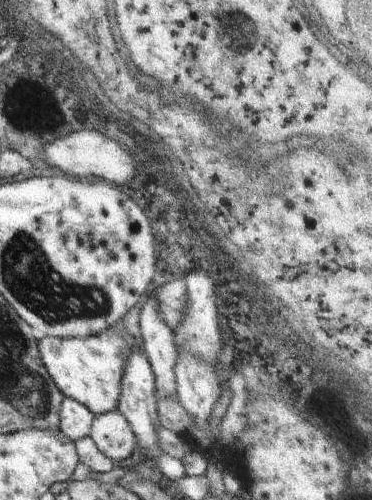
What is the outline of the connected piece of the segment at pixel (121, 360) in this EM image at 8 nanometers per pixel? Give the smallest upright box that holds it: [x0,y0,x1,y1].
[38,326,132,416]

